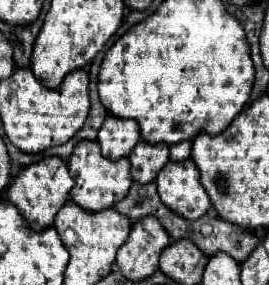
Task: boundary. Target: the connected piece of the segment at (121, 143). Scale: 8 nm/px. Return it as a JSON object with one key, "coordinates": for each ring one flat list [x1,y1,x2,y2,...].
{"coordinates":[[108,116,98,134,102,154,110,160,128,156,132,148,138,144,138,140,140,140,140,128,136,126,136,122,120,120,116,116]]}

